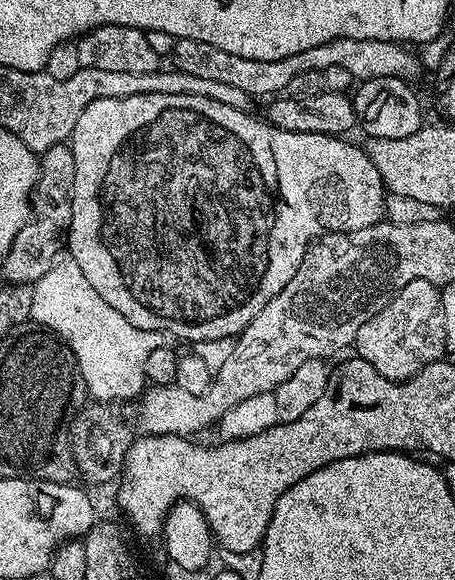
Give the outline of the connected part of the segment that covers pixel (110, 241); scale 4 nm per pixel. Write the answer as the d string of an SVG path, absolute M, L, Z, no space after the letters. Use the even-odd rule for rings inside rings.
M144 93L143 95L131 95L127 99L95 99L95 103L88 105L83 111L83 115L79 115L79 123L75 123L71 138L71 148L77 170L73 184L73 210L67 234L67 253L75 263L79 263L79 268L83 271L83 275L87 275L91 287L95 287L95 291L99 291L99 295L103 295L103 299L107 299L107 303L111 303L111 307L115 307L115 311L119 311L119 315L123 315L123 319L135 323L135 327L163 333L170 338L182 337L185 341L221 341L224 337L236 338L248 327L251 319L255 319L255 315L259 315L259 311L263 311L263 307L267 307L267 303L271 303L271 299L275 299L275 295L279 295L279 291L283 291L283 287L287 287L287 283L291 283L291 275L295 275L295 271L299 271L299 263L303 263L303 255L318 237L322 237L324 233L359 231L363 227L377 224L385 217L387 196L385 184L379 171L375 171L375 163L371 163L371 159L360 144L348 145L340 136L329 137L325 133L283 131L279 127L269 124L268 120L261 118L260 121L259 118L252 117L253 115L252 112L227 107L227 103L212 101L203 95L167 95L166 93Z

